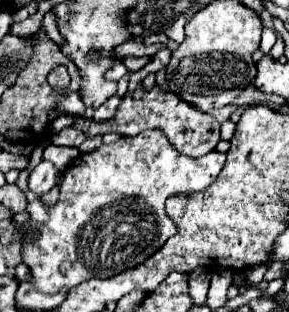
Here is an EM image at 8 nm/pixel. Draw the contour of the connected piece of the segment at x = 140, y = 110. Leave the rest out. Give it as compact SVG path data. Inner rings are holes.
M139 85L135 91L127 93L123 97L123 105L119 105L117 115L113 119L93 121L93 119L85 119L83 115L75 115L75 121L71 127L83 131L87 137L97 137L105 133L119 133L119 135L133 137L147 129L161 129L179 153L191 155L191 157L201 157L211 153L215 145L221 141L219 137L221 123L213 115L199 111L195 105L183 101L171 91L163 91L159 85L155 85L151 91L145 91L143 85Z

